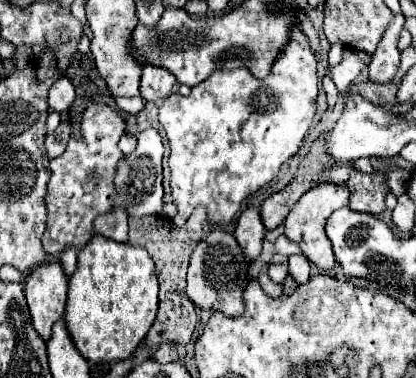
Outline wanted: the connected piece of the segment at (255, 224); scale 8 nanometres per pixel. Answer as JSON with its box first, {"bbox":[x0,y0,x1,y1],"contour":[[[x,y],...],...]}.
{"bbox":[235,207,267,261],"contour":[[[247,207],[237,221],[235,239],[239,241],[241,249],[245,251],[245,255],[251,261],[261,253],[261,241],[265,237],[265,231],[267,229],[261,221],[261,209],[259,207]]]}

